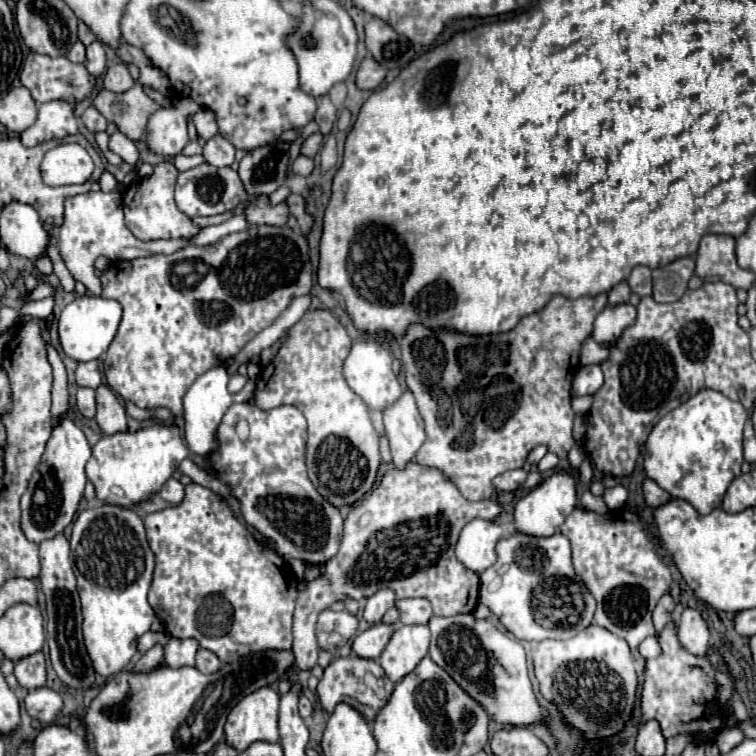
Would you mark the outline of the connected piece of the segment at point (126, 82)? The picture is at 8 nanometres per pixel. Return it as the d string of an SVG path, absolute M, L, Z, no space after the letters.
M121 61L113 63L103 75L103 87L107 91L113 91L113 93L125 93L125 91L129 91L133 87L133 83L135 81L133 81L127 65L121 63Z

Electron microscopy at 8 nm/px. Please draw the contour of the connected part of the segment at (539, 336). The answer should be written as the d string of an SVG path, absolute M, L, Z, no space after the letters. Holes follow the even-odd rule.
M555 295L547 307L539 313L533 313L533 315L527 315L519 321L519 325L515 329L511 329L509 333L499 333L499 335L485 335L485 337L471 337L471 335L461 335L461 333L453 333L453 331L433 331L433 329L427 329L423 325L411 325L405 333L405 337L401 337L401 357L403 357L403 371L405 371L405 379L407 379L407 387L411 389L411 393L415 395L415 401L417 401L417 407L419 407L419 413L425 421L425 433L427 433L427 439L423 443L423 447L419 449L415 461L419 465L425 465L425 467L433 467L433 469L439 469L457 489L459 493L467 499L467 501L483 501L483 499L491 499L495 495L495 485L493 485L493 479L505 471L511 471L511 469L519 469L523 467L527 455L531 449L535 449L537 445L551 445L551 451L557 453L557 455L563 455L567 453L575 441L573 441L573 419L575 419L575 413L571 409L571 381L577 373L577 367L579 367L579 351L581 351L581 345L587 337L591 337L593 333L593 321L595 317L603 311L603 307L607 305L607 299L605 295L597 295L597 297L579 297L579 299L567 299L563 295ZM463 401L465 403L473 403L471 409L475 411L463 411Z

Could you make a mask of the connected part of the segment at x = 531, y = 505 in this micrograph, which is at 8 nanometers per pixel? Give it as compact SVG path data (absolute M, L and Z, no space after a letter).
M555 473L547 477L541 485L537 485L535 489L519 497L519 501L515 503L515 513L513 513L515 533L523 533L531 537L551 537L557 533L563 521L571 515L575 505L577 505L575 479L569 473Z

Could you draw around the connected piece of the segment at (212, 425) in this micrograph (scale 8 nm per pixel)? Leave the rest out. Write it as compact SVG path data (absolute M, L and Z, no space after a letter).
M219 365L217 369L211 369L207 373L203 373L193 385L191 389L185 393L183 397L183 419L185 419L185 441L187 441L187 447L193 455L203 455L207 457L209 453L215 453L219 451L219 439L217 439L217 429L221 425L221 419L223 415L227 413L227 409L235 403L235 401L249 401L253 399L253 389L255 389L255 383L253 381L247 381L247 385L243 387L241 393L237 395L231 395L229 389L227 389L227 381L229 381L229 373L223 365Z

